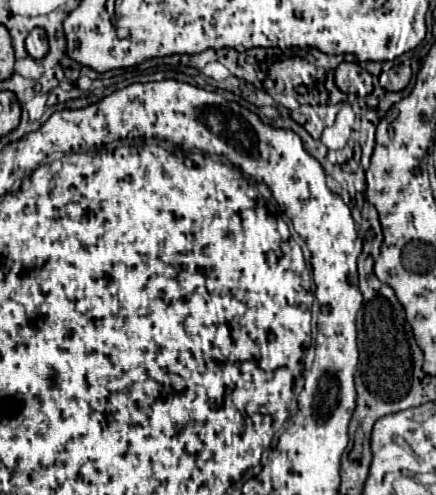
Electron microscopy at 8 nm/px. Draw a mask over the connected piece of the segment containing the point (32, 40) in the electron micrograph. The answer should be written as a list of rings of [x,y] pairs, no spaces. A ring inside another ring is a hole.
[[[36,27],[30,31],[28,39],[26,39],[26,49],[34,59],[42,59],[48,53],[48,39],[46,39],[46,31]]]

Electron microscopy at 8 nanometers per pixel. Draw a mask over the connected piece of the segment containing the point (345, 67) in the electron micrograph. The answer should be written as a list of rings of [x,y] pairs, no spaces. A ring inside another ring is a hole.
[[[340,63],[336,67],[336,85],[340,91],[358,97],[372,93],[372,77],[358,63]]]

